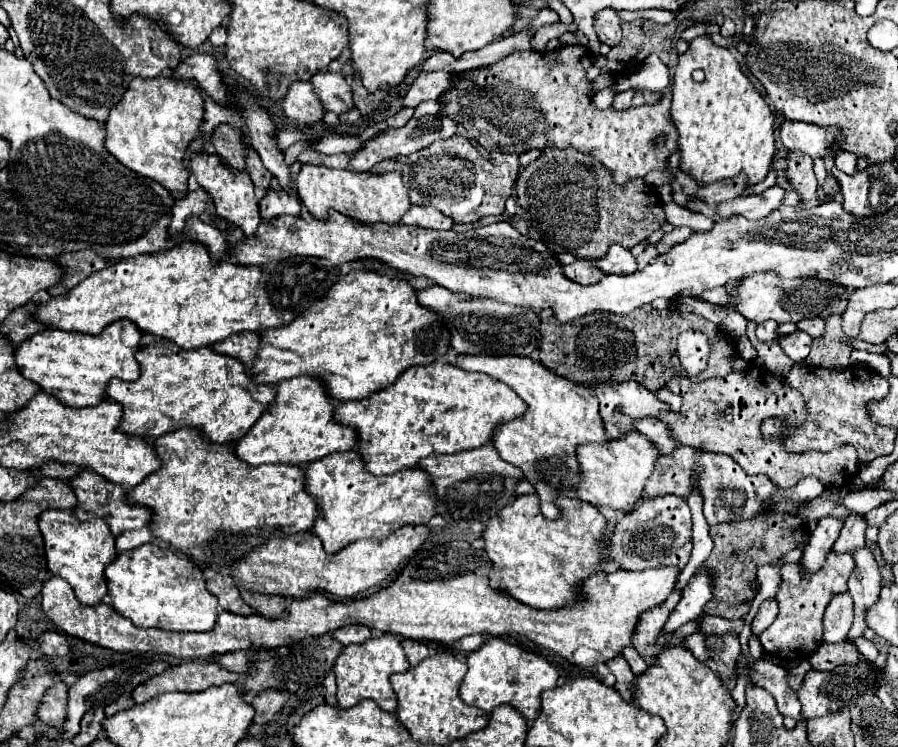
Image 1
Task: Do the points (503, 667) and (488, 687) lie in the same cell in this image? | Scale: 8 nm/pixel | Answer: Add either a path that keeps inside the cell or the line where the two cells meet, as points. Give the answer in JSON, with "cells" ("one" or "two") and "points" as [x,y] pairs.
{"cells":"one","points":[[488,684]]}

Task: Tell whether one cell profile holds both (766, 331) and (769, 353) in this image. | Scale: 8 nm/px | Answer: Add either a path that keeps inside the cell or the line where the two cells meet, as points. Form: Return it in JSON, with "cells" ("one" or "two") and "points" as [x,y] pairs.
{"cells":"two","points":[[756,325],[756,338],[758,338],[760,342],[769,344],[776,343]]}

